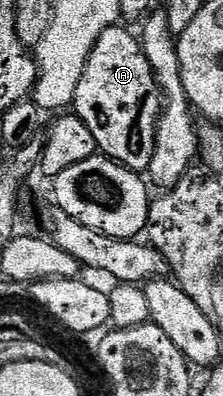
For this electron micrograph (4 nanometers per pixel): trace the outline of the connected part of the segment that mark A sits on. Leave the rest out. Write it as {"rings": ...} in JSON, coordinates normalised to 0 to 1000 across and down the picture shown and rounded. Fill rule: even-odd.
{"rings":[[[547,61],[484,71],[448,101],[430,101],[359,192],[323,278],[395,313],[471,396],[592,432],[655,434],[691,391],[691,346],[735,240],[709,225],[709,205],[646,141],[632,104],[605,88],[596,96],[561,71]]]}

